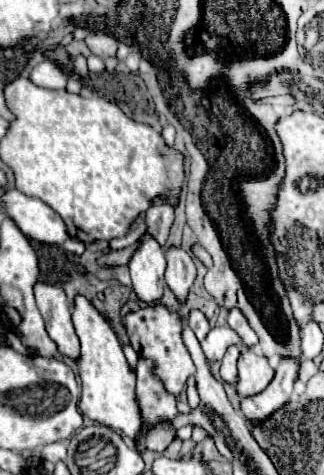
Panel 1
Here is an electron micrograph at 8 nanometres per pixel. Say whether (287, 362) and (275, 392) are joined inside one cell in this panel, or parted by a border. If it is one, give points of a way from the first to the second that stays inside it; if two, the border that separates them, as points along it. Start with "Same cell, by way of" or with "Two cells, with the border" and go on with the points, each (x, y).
Same cell, by way of (276, 384)

